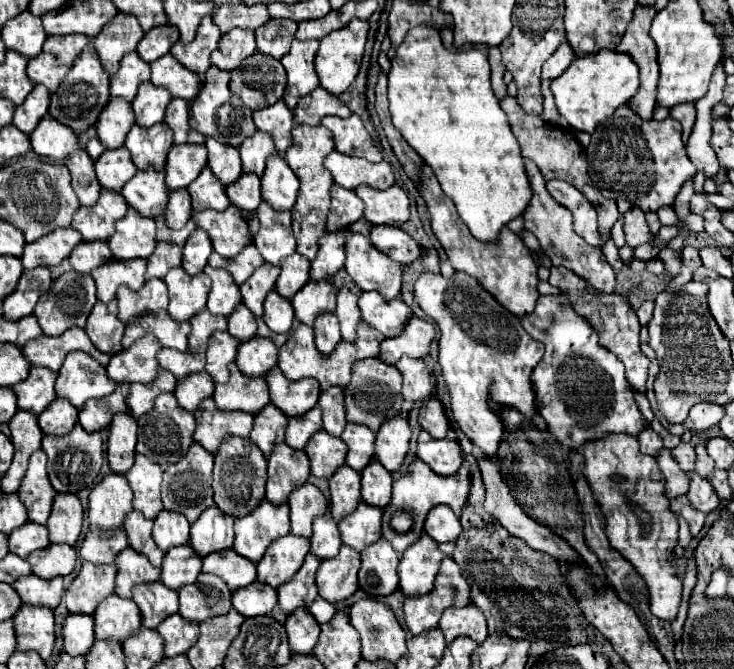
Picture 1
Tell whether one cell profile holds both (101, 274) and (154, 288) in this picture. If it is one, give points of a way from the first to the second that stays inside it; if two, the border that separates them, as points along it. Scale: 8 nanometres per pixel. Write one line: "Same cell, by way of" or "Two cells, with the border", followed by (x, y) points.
Two cells, with the border (116, 299), (117, 289), (122, 284), (126, 285), (127, 287), (130, 287), (132, 290), (139, 290), (143, 288), (143, 285), (145, 284), (146, 280)

